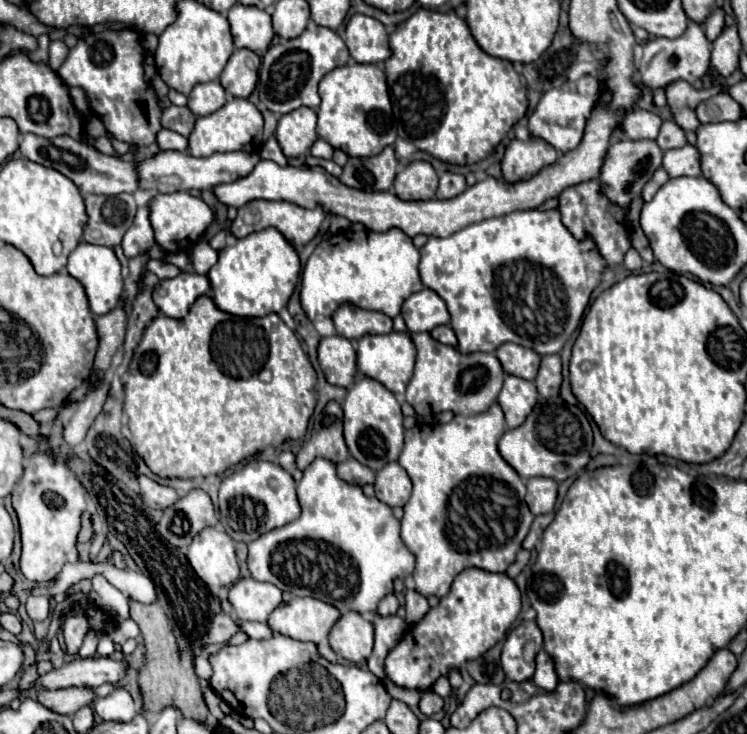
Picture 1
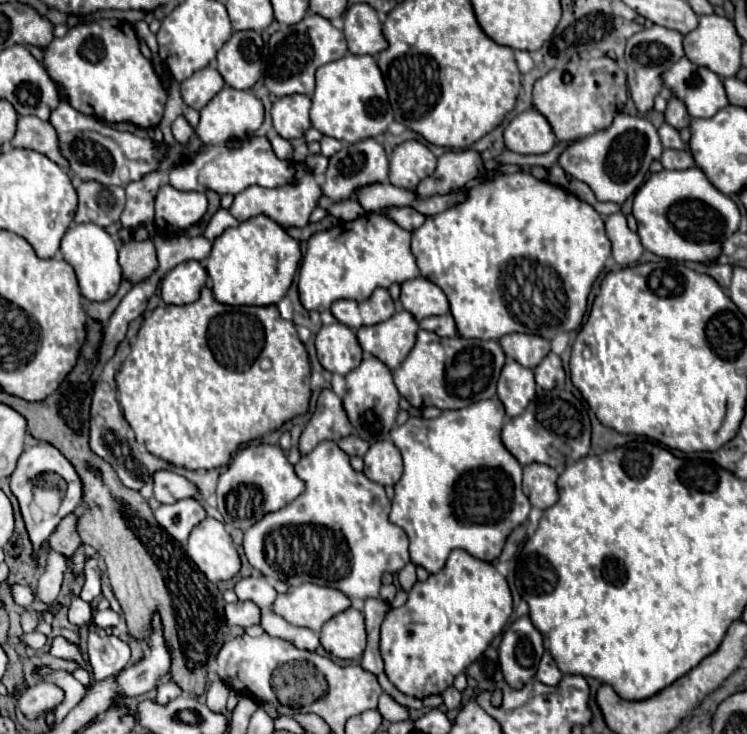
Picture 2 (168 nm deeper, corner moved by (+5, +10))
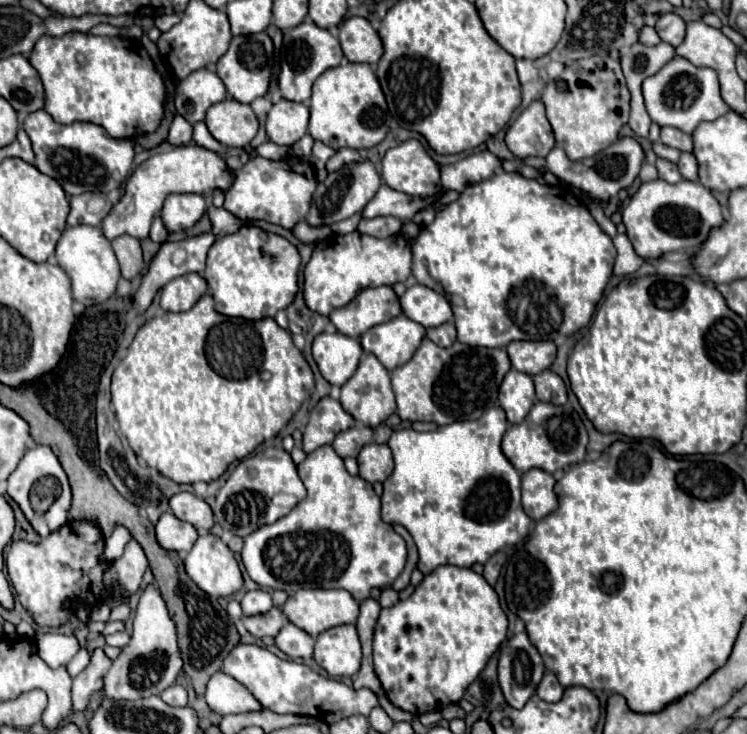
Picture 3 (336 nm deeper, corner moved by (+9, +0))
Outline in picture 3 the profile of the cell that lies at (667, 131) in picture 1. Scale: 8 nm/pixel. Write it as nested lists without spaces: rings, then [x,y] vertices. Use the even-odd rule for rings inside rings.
[[[683,152],[681,158],[679,158],[677,168],[679,168],[679,172],[685,180],[697,180],[699,178],[699,166],[697,166],[697,160],[695,160],[693,154]]]

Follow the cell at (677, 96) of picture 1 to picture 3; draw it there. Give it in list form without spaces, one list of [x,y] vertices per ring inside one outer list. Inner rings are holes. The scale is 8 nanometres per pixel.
[[[661,128],[661,142],[665,146],[677,148],[681,152],[693,152],[693,140],[685,132],[679,132],[677,128]]]

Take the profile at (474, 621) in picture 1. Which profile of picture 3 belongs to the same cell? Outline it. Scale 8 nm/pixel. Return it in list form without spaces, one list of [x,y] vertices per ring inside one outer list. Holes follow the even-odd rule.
[[[439,566],[423,578],[423,582],[407,600],[401,600],[389,608],[381,608],[373,638],[375,674],[393,706],[411,714],[443,710],[445,706],[457,704],[463,698],[469,684],[477,680],[505,636],[507,616],[501,610],[499,598],[487,580],[471,568]]]

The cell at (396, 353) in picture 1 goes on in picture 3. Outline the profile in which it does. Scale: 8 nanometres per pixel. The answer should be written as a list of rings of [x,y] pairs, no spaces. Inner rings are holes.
[[[399,314],[389,322],[369,328],[361,336],[361,346],[365,352],[375,354],[387,370],[393,370],[415,354],[423,336],[425,328],[421,324],[409,320],[405,314]]]

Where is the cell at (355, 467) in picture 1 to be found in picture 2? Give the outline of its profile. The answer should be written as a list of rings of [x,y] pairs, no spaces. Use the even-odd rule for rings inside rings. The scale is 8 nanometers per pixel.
[[[355,434],[347,436],[347,438],[341,438],[337,442],[337,446],[347,454],[347,456],[365,456],[365,452],[369,450],[369,444],[363,442],[361,438],[355,438]]]

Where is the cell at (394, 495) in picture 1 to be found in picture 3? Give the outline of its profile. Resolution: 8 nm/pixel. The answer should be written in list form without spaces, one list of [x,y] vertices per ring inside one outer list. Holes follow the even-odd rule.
[[[367,444],[357,456],[359,476],[367,482],[383,482],[391,474],[393,456],[387,444]]]

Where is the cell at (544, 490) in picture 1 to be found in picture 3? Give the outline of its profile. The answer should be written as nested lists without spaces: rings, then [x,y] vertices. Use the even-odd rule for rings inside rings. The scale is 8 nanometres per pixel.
[[[531,468],[523,474],[521,502],[529,518],[535,522],[557,510],[557,496],[553,492],[555,478],[539,468]]]

